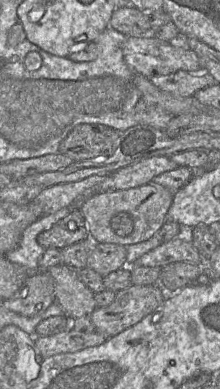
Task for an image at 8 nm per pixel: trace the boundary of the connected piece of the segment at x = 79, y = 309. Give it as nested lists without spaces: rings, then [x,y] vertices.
[[[59,264],[37,272],[46,272],[53,278],[55,301],[70,320],[90,316],[97,308],[95,294],[79,279],[77,270]]]

